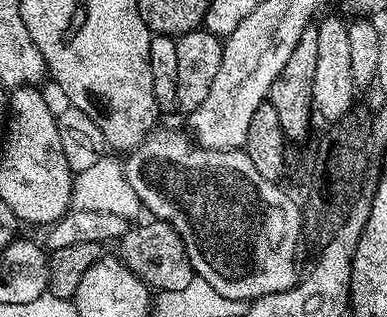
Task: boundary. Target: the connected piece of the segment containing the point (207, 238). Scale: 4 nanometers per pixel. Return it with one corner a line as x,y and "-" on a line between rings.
159,125
137,147
126,152
122,165
125,177
129,177
129,185
133,185
137,197
141,197
144,212
171,224
185,245
192,272
198,278
209,281
221,297
254,301
262,295
287,291
298,284
301,270
295,264
295,254
303,239
300,204
294,203
278,187
278,182
261,177
253,161
249,161
246,150
200,147
190,134
182,135
171,127

